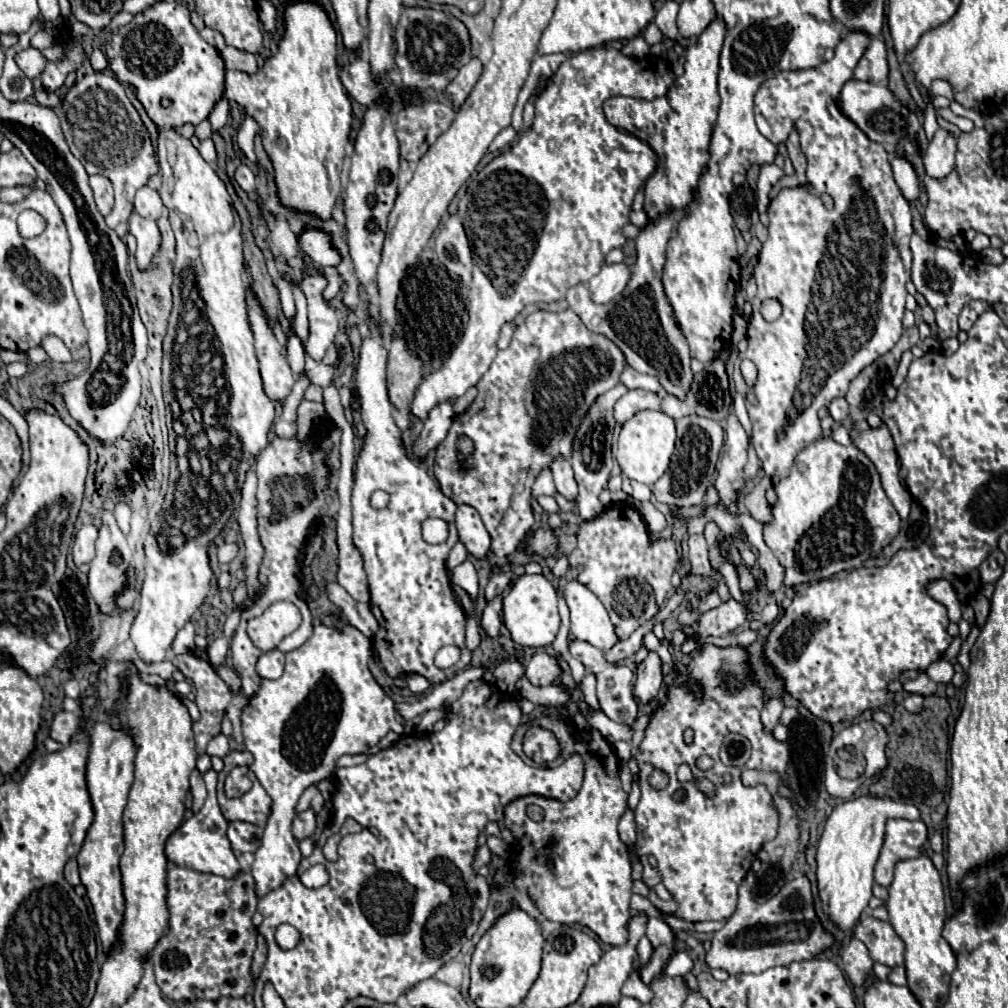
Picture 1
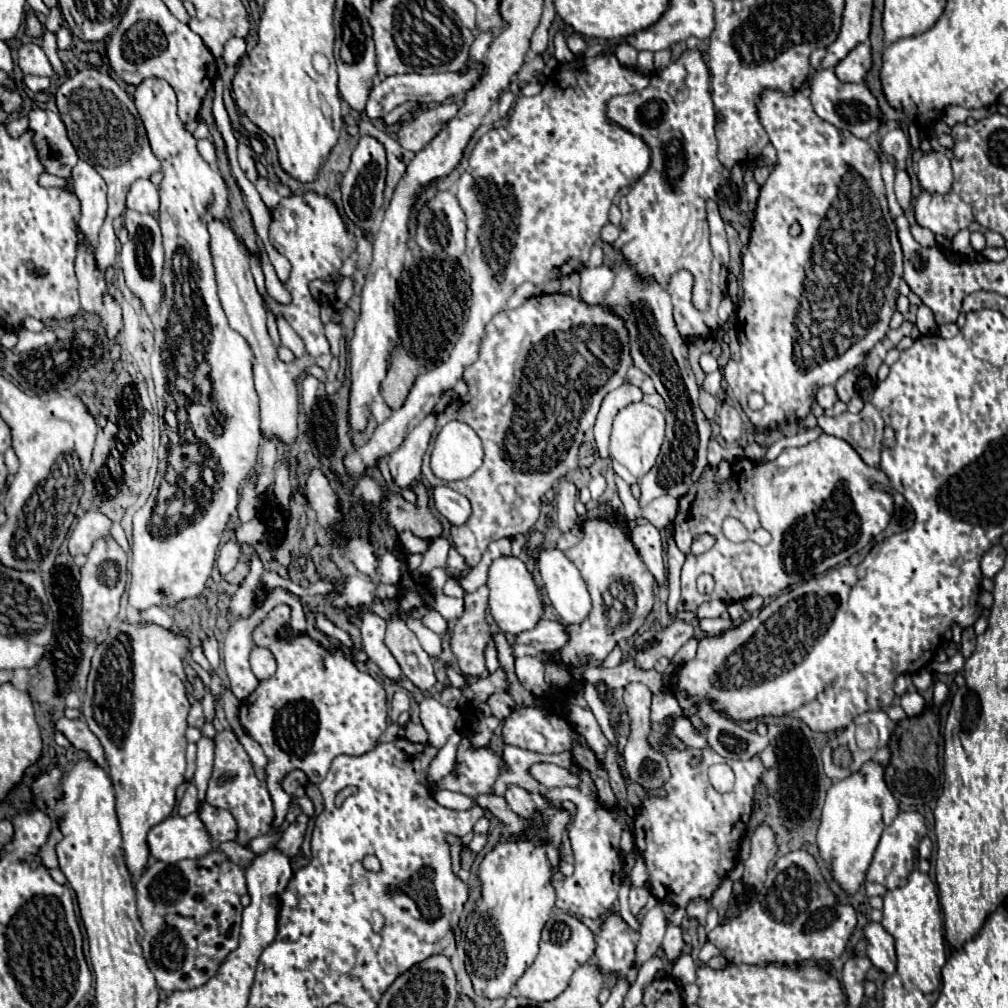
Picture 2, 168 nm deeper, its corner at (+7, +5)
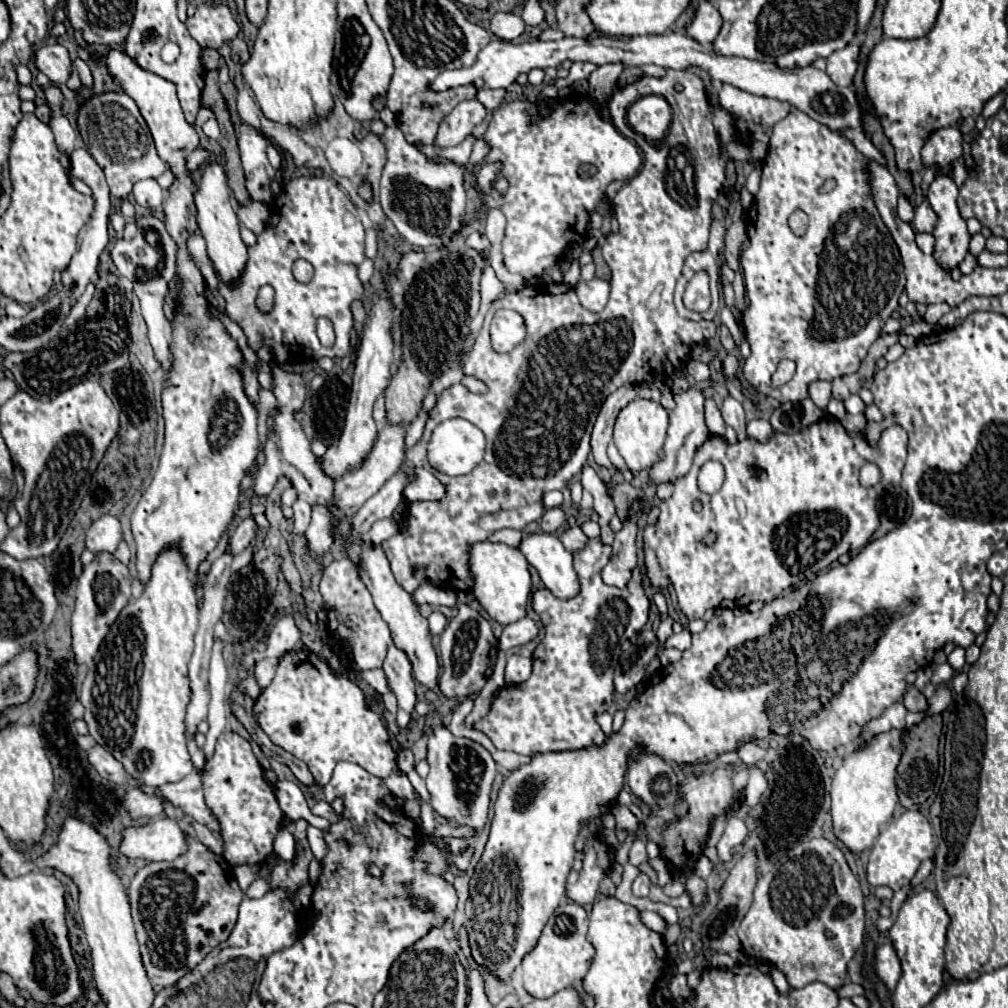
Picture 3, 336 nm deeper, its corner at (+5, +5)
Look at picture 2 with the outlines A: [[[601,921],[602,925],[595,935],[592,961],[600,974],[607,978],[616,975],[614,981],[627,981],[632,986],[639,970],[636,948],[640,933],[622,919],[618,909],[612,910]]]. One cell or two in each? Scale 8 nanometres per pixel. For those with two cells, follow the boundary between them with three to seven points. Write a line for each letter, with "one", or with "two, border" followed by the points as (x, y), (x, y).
A: one

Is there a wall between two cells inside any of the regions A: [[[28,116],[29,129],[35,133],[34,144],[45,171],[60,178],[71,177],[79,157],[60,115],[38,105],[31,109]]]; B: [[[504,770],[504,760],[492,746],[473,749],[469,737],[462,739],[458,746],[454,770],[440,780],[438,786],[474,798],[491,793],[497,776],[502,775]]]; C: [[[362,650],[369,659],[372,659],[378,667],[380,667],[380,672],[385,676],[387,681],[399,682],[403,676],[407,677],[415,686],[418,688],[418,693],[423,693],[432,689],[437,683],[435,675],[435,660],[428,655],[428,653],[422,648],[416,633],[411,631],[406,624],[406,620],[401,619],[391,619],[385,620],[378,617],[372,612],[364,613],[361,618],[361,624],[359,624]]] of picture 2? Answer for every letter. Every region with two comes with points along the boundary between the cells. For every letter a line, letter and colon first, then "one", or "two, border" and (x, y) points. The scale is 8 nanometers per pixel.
A: one
B: one
C: two, border (386, 620), (384, 643), (403, 675)

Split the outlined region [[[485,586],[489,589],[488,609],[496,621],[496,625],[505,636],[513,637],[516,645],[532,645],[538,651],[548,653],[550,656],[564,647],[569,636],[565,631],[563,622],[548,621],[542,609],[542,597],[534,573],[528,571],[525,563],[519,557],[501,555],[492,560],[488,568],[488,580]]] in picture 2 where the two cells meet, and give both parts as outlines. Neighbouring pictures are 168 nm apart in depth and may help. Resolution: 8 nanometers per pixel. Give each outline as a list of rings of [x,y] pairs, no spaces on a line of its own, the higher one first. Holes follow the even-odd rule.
[[[501,555],[492,560],[488,568],[488,580],[485,586],[489,589],[488,609],[496,621],[496,625],[505,636],[513,637],[522,631],[528,631],[543,618],[546,613],[542,609],[542,597],[534,573],[528,571],[525,563],[519,557]]]
[[[547,617],[539,619],[532,629],[513,636],[513,642],[516,645],[532,645],[534,649],[548,653],[550,656],[558,652],[561,647],[564,647],[569,636],[560,619],[548,621]]]

